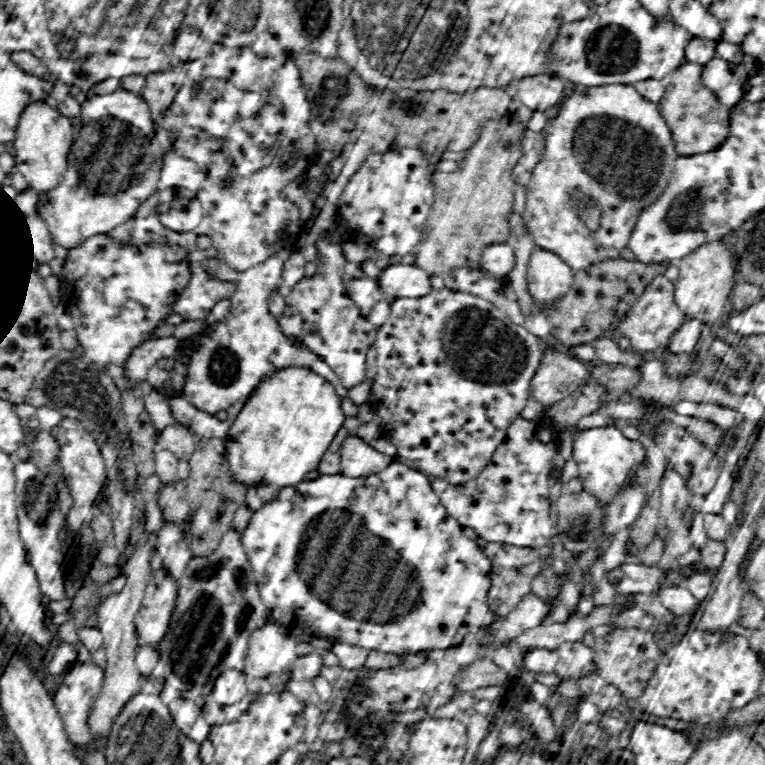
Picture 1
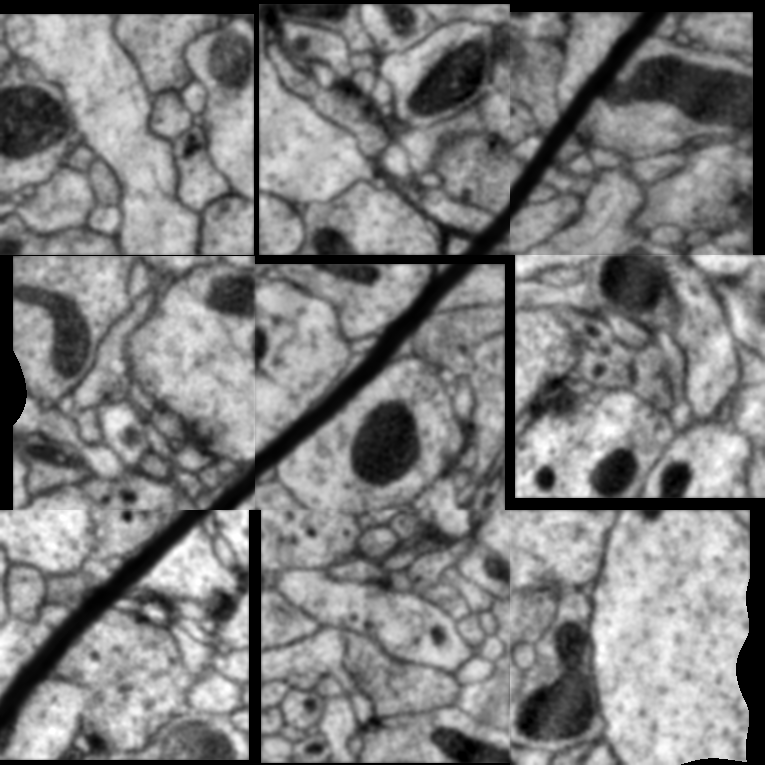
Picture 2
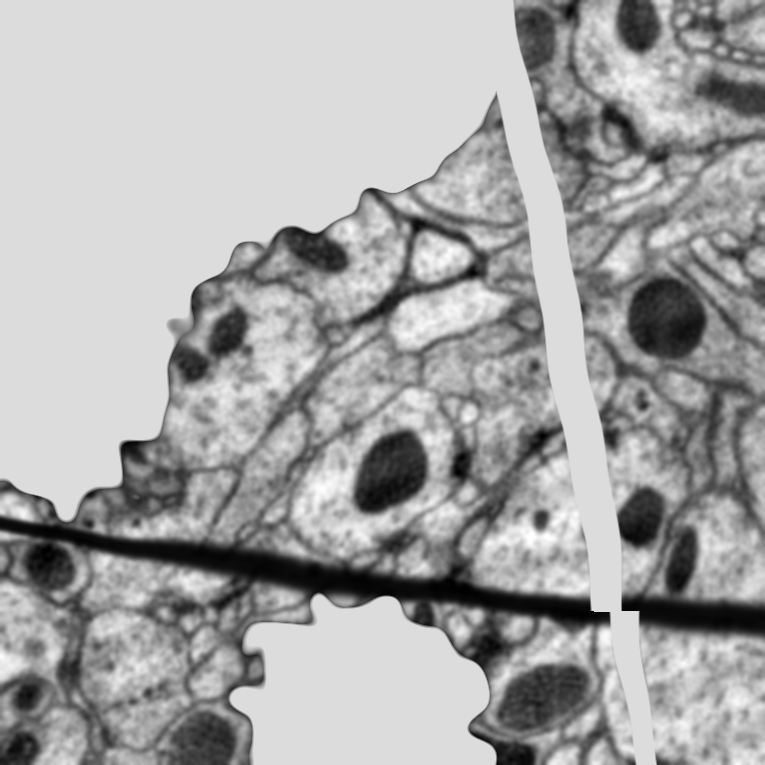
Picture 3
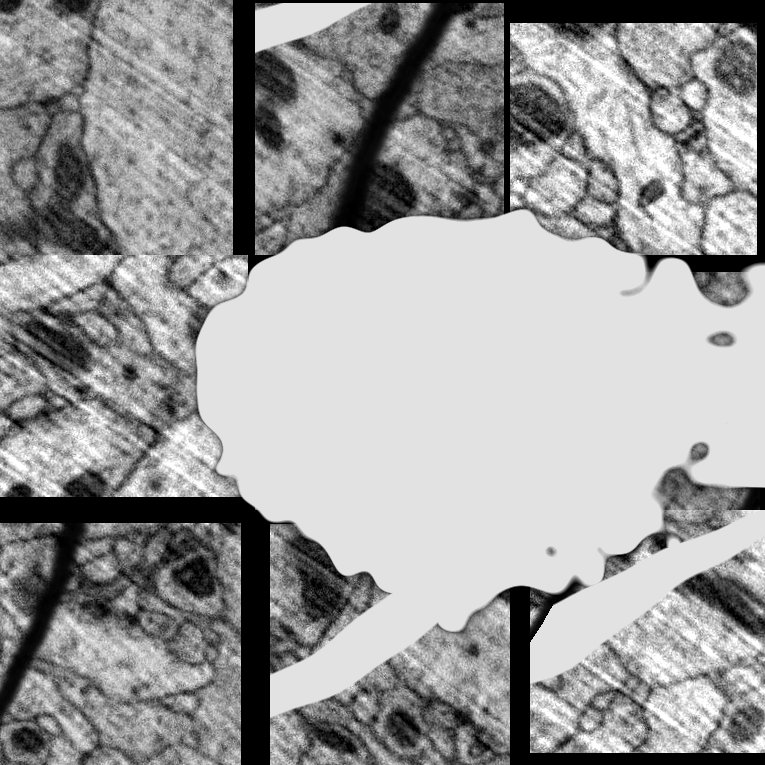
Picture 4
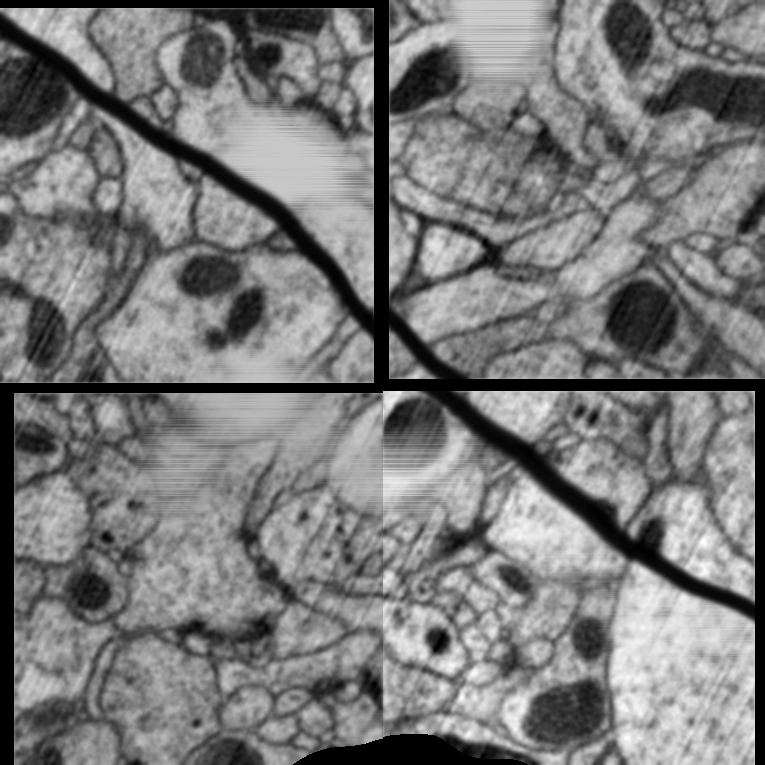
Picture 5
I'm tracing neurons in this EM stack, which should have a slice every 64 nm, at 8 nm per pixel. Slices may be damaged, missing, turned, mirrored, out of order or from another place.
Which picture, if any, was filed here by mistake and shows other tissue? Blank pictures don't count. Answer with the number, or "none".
1

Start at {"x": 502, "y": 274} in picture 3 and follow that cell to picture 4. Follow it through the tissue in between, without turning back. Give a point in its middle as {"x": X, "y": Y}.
{"x": 624, "y": 729}

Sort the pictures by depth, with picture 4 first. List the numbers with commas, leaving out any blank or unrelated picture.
4, 2, 5, 3

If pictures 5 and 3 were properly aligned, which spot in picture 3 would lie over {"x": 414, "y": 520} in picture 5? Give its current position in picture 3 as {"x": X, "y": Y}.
{"x": 392, "y": 565}

